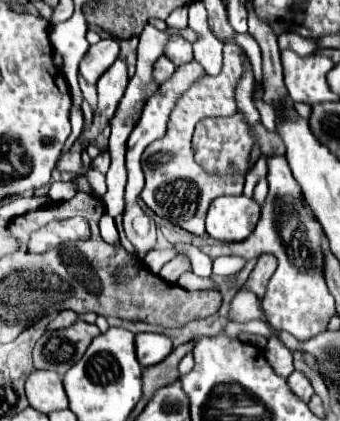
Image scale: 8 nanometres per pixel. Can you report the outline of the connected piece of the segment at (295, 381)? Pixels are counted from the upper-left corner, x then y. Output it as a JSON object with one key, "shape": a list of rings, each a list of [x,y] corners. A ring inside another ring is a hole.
{"shape":[[[294,371],[294,373],[288,377],[288,387],[290,387],[290,391],[292,391],[298,399],[302,399],[304,403],[308,403],[308,399],[314,395],[314,389],[312,389],[310,381],[308,381],[300,371]]]}

